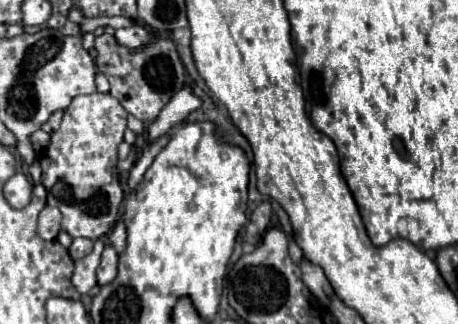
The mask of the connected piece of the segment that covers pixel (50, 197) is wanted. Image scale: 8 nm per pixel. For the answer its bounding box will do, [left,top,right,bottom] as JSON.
[39,93,127,241]

